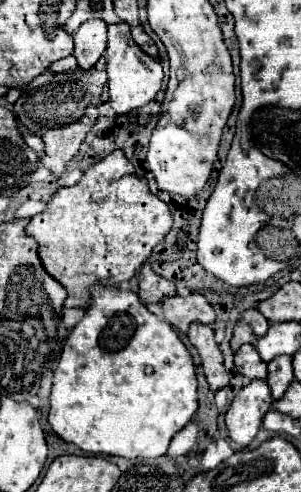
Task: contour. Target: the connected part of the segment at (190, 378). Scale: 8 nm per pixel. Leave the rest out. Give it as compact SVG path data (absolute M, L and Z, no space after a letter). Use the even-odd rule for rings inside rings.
M91 286L91 304L63 346L49 400L49 424L65 442L73 442L87 454L153 460L167 452L171 438L199 408L195 364L171 324L149 312L135 292ZM147 366L153 368L151 374L145 372Z

